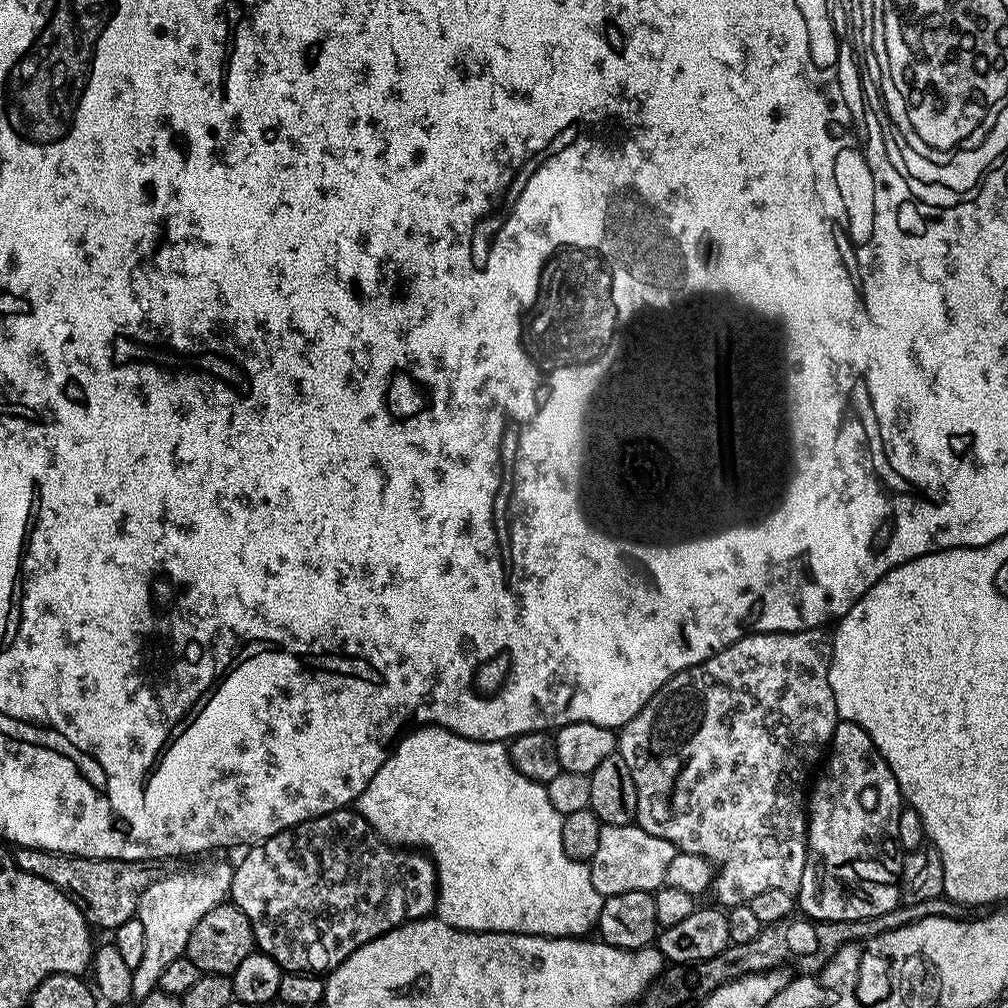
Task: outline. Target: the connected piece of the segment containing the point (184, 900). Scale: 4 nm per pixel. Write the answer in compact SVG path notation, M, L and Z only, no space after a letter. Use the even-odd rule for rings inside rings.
M222 860L214 862L206 862L201 868L194 870L182 870L174 874L163 875L159 880L152 883L142 894L139 899L136 919L142 922L145 931L145 953L138 966L132 971L131 992L133 999L137 1001L146 995L157 991L160 985L160 978L166 966L174 960L174 958L183 955L187 951L190 940L190 934L193 933L194 927L202 920L202 915L209 913L214 906L225 903L229 897L233 884L233 865Z

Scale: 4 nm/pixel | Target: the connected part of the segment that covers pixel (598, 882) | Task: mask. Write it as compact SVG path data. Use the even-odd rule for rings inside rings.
M635 822L626 826L605 824L598 834L598 850L590 861L594 890L603 897L627 892L653 893L665 883L666 872L677 853L678 849L666 838L652 836Z

